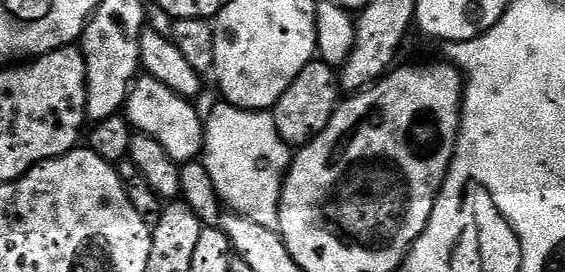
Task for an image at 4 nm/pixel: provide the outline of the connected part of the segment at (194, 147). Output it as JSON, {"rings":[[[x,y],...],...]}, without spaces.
{"rings":[[[147,76],[137,77],[126,103],[126,117],[139,133],[150,136],[166,148],[170,160],[178,163],[195,162],[204,153],[204,124],[202,114],[187,98],[178,96],[166,84]]]}

